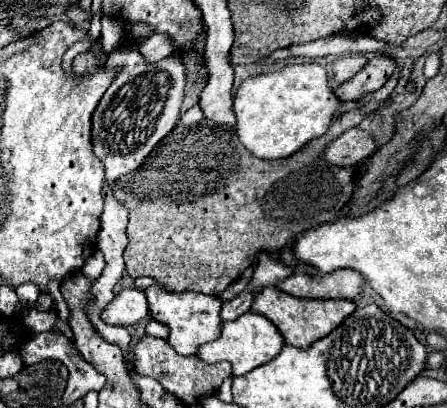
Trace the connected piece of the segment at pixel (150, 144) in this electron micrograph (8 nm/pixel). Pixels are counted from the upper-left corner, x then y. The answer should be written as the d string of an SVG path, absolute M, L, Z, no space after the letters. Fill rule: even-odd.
M122 46L108 54L108 64L120 64L122 70L92 116L94 154L106 168L108 184L118 180L122 174L136 170L154 146L176 126L188 84L186 60L188 54L178 52L158 64L150 64L144 60L138 46Z

